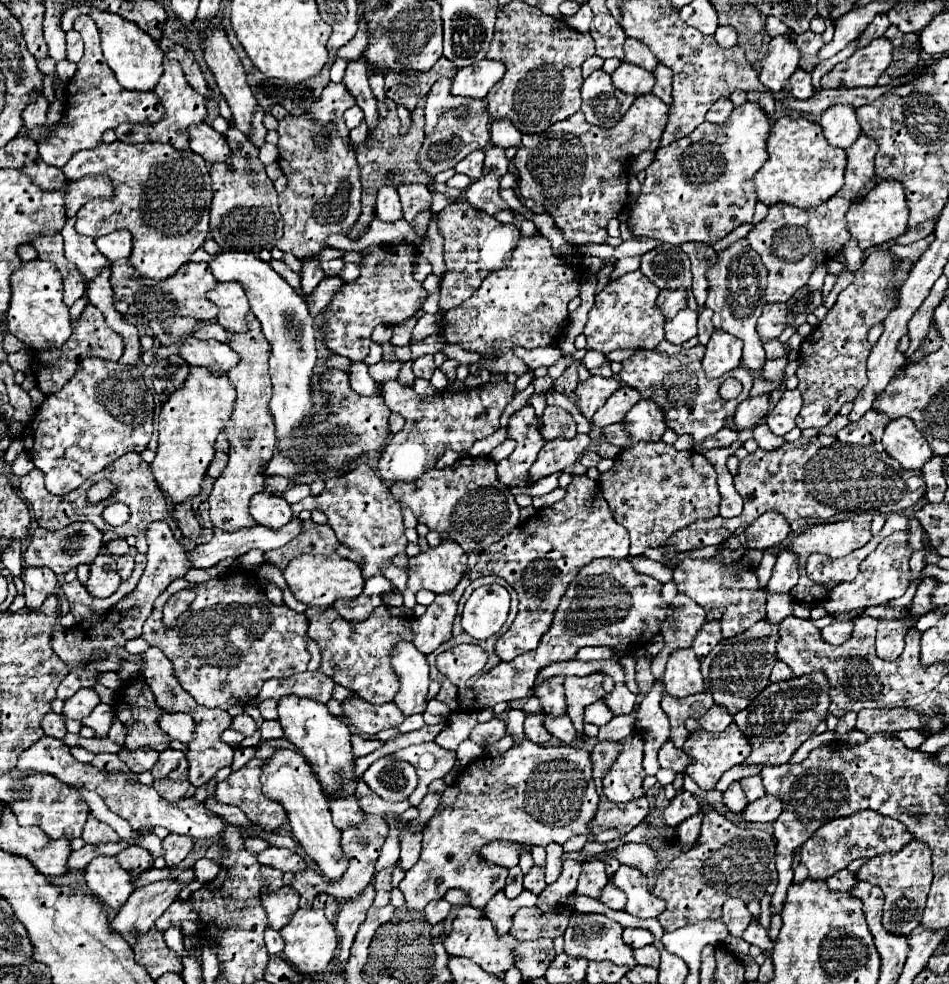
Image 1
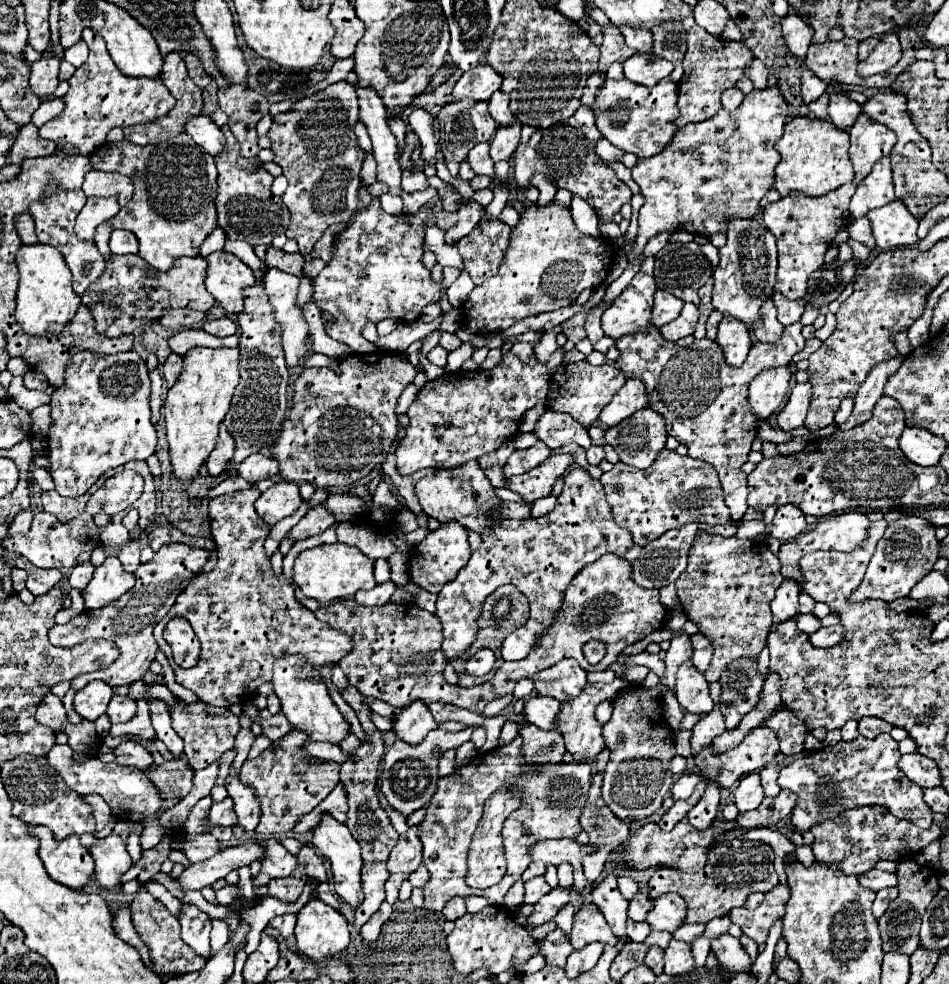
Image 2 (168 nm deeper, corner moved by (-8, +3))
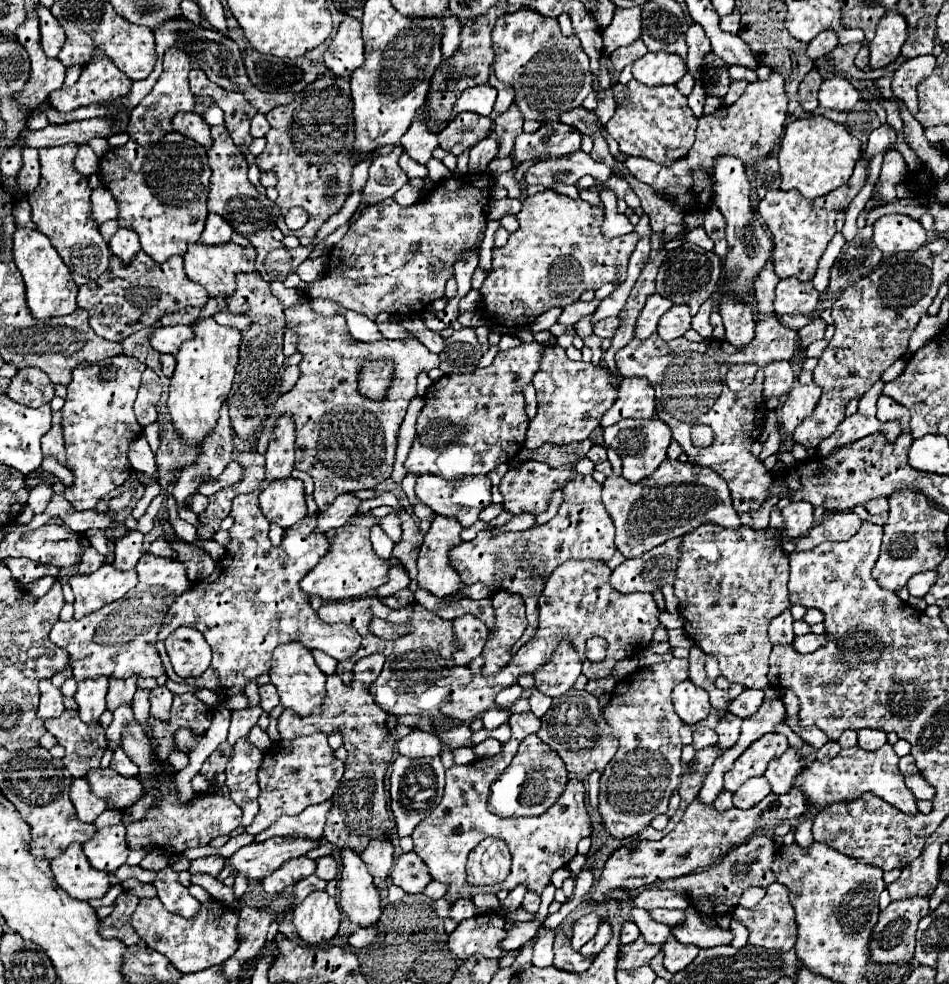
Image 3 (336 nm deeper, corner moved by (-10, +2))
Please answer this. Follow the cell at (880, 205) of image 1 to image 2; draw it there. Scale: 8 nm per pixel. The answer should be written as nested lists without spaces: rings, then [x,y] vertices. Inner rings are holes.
[[[895,199],[889,205],[869,211],[867,217],[871,221],[873,237],[881,251],[915,245],[919,241],[917,237],[919,221],[909,213],[909,209],[901,199]]]

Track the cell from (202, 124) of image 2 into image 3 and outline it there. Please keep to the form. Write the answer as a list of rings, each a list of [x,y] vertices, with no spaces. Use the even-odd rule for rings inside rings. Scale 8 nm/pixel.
[[[177,112],[173,116],[173,130],[199,142],[201,146],[209,148],[211,146],[211,134],[209,134],[209,126],[205,124],[205,120],[195,114],[195,112]]]

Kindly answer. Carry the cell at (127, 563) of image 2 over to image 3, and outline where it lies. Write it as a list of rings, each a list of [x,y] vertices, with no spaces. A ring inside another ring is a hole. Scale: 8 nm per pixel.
[[[127,532],[119,542],[115,542],[115,560],[113,566],[117,570],[133,570],[141,558],[141,544],[143,544],[143,534],[141,532]]]

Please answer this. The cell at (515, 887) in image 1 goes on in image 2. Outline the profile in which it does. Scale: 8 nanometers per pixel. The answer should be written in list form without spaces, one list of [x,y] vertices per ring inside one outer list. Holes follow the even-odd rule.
[[[519,879],[511,889],[509,889],[509,893],[505,895],[505,905],[507,907],[517,907],[517,905],[521,905],[523,903],[523,881]]]

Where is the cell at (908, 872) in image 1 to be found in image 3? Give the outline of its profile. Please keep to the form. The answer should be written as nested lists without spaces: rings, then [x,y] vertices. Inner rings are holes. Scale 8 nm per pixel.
[[[909,898],[901,902],[891,902],[887,910],[881,910],[879,922],[875,924],[871,932],[871,942],[869,942],[869,954],[871,960],[875,962],[907,962],[913,958],[913,948],[915,948],[915,930],[917,922],[927,916],[929,910],[929,898]]]

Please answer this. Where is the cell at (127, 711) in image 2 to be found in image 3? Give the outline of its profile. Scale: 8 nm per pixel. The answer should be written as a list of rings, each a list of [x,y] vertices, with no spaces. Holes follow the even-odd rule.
[[[111,678],[107,692],[107,708],[113,712],[119,704],[131,702],[135,690],[137,690],[137,678],[125,678],[125,680]]]

